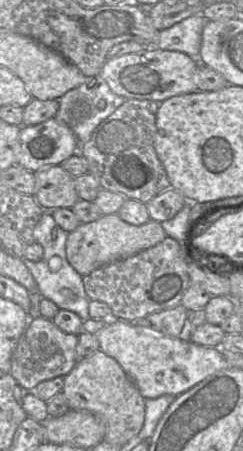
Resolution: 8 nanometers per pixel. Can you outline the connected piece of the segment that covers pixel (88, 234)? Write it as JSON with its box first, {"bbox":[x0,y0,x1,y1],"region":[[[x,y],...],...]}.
{"bbox":[66,213,166,276],"region":[[[117,213],[102,215],[95,221],[80,223],[68,234],[66,258],[81,276],[85,276],[110,262],[153,247],[163,241],[166,236],[161,223],[156,220],[150,219],[142,225],[133,225],[122,220]]]}

